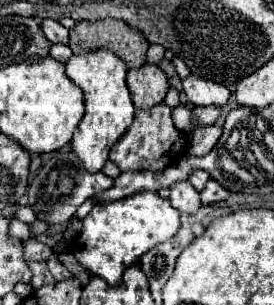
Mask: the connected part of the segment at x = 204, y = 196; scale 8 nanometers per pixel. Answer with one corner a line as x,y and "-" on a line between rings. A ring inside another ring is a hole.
210,179
206,189
200,193
200,199
202,199
202,205
212,205
212,203
218,203
218,201
226,201
228,195
230,193
224,191
224,187
220,187
214,179

